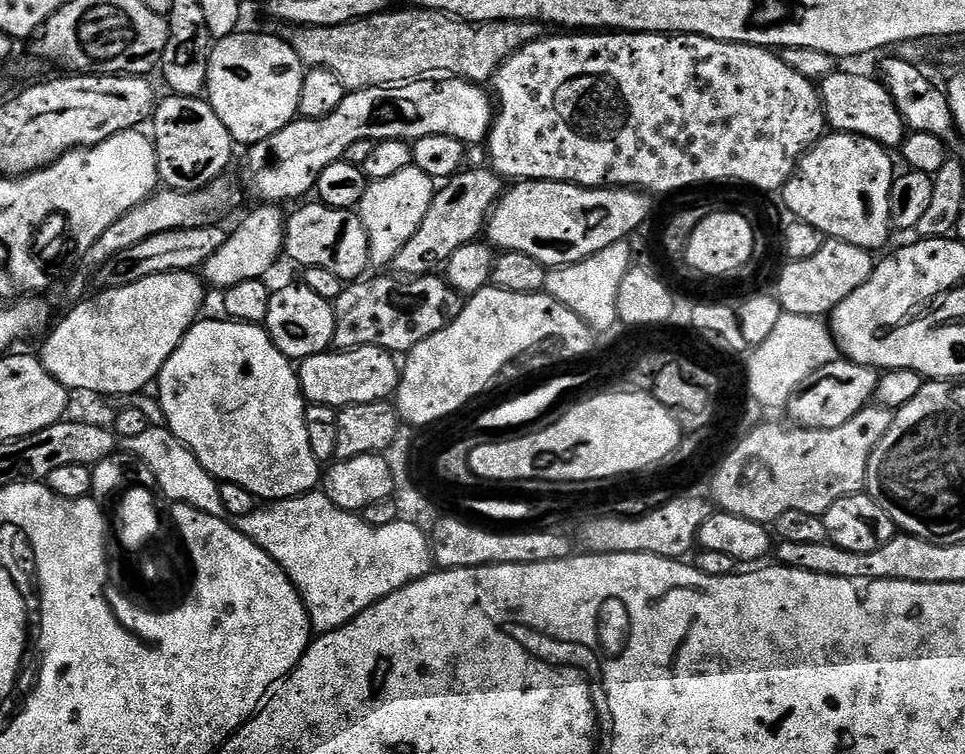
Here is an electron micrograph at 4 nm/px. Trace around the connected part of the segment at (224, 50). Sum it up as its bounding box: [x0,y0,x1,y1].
[206,30,305,146]

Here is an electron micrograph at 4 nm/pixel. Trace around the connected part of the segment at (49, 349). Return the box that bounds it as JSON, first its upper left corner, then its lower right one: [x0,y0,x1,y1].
[38,271,206,398]

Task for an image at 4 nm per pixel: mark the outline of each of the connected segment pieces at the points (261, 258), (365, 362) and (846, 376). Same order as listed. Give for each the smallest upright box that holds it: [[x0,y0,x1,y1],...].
[[203,202,286,290],[299,348,401,408],[786,358,880,430]]

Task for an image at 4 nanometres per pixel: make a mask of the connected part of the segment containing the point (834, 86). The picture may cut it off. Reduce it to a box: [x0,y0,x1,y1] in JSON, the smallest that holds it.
[819,70,906,150]

